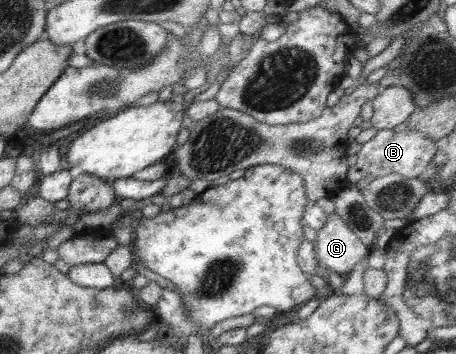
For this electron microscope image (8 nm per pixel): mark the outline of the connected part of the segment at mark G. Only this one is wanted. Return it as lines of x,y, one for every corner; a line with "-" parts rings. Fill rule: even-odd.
335,214
327,216
325,224
316,231
315,237
314,254
319,267
345,277
349,275
351,268
371,251

